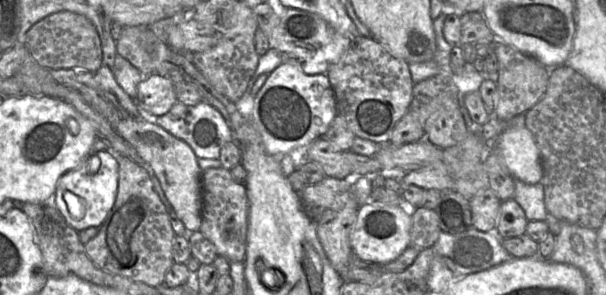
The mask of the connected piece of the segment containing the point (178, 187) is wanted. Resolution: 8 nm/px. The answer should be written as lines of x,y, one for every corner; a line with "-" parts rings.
121,119
116,132
130,143
159,180
161,188
188,234
200,230
202,210
202,170
198,157
183,140
149,119

